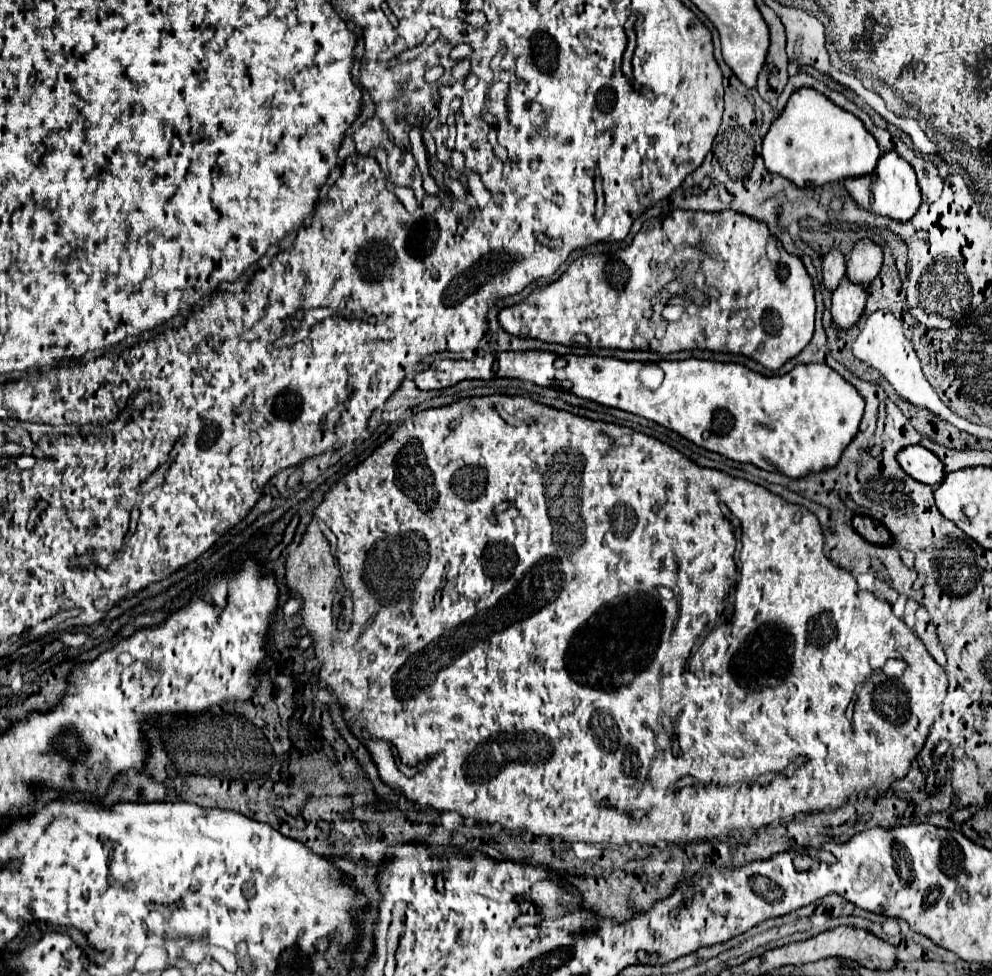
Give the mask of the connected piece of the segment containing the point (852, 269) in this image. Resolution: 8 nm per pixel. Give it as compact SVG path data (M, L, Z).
M860 240L854 244L848 258L846 276L862 286L868 286L882 268L882 248L872 240Z

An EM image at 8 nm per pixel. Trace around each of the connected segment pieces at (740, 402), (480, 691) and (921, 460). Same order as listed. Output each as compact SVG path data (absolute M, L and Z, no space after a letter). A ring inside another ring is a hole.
M530 350L530 354L486 354L486 356L474 356L472 360L436 360L434 366L426 372L420 372L416 376L416 386L420 390L440 390L440 388L448 388L448 386L454 386L462 380L490 380L494 376L500 376L500 378L516 378L516 380L528 380L528 382L534 382L538 386L548 386L548 388L568 388L572 394L576 394L578 398L586 398L586 400L592 400L592 402L598 402L602 406L610 406L610 408L618 408L618 410L626 410L626 412L632 412L632 414L638 414L638 416L644 416L664 428L670 428L674 430L676 434L680 434L682 438L694 442L696 446L700 448L706 448L710 452L716 452L728 460L734 460L734 462L744 462L744 464L754 464L762 470L768 470L768 472L782 472L784 476L788 478L804 478L808 474L814 474L814 472L822 472L822 470L828 470L828 468L834 468L838 462L840 462L840 456L842 456L842 450L852 442L852 438L856 436L858 432L858 426L860 426L860 420L862 420L862 414L864 414L864 400L862 396L858 394L858 390L854 390L840 374L836 374L830 366L826 364L810 364L810 366L802 366L798 364L792 372L784 374L784 376L772 376L772 378L766 378L758 372L752 372L740 364L720 364L720 362L708 362L708 360L696 360L696 358L688 358L688 360L682 360L682 362L658 362L658 366L664 370L664 382L660 384L658 390L644 390L642 382L640 382L640 376L638 376L638 370L642 368L642 362L622 362L622 360L616 360L616 358L600 358L600 356L572 356L572 358L566 358L566 356L556 356L552 352L540 352L540 350ZM704 432L710 432L708 438L704 438Z
M494 394L494 396L482 396L482 398L464 398L458 400L450 406L442 406L442 408L430 408L430 410L422 410L418 414L414 414L412 418L408 418L406 422L402 422L398 426L398 430L394 432L392 438L388 438L372 456L368 456L360 466L356 466L350 474L346 474L338 484L334 484L334 488L324 496L324 502L314 510L314 518L300 542L300 546L286 558L284 564L284 576L286 576L286 586L290 590L292 596L298 596L302 600L302 608L300 608L300 616L302 616L302 626L306 628L306 634L312 636L312 648L314 654L318 658L318 682L324 684L328 690L332 690L336 694L336 702L340 704L342 712L344 712L344 720L350 722L352 726L358 726L362 732L368 732L372 738L376 740L386 740L390 742L400 760L410 766L416 768L414 776L404 776L400 770L390 770L388 778L384 776L382 782L388 784L394 792L404 794L404 798L408 802L412 802L418 808L434 808L436 812L448 812L454 810L458 812L464 820L472 818L476 824L500 824L504 830L512 830L512 832L526 832L532 834L534 838L562 838L562 842L566 846L572 846L574 842L588 842L588 844L612 844L612 846L622 846L622 844L632 844L638 842L640 846L654 846L656 842L666 842L666 844L690 844L690 842L704 842L704 840L712 840L712 838L722 838L722 836L730 836L734 832L746 832L746 830L758 830L762 826L772 824L774 820L780 822L790 822L796 814L814 814L814 812L822 812L826 808L840 808L852 794L860 794L860 792L868 792L870 788L876 790L876 794L884 794L890 784L894 780L900 780L908 774L912 760L920 754L932 724L940 718L942 714L942 700L946 696L948 690L948 676L946 670L934 662L934 658L930 656L930 652L926 650L926 646L922 644L922 640L916 636L914 630L910 630L904 620L896 618L892 614L892 608L886 600L878 600L874 594L870 592L862 592L858 590L858 584L854 580L854 576L838 566L834 566L822 552L824 546L824 534L820 528L818 518L808 512L802 506L790 504L786 500L782 500L780 496L768 492L762 486L756 486L752 482L740 480L740 478L732 478L720 470L710 470L710 468L700 468L694 462L690 462L686 456L682 456L680 452L676 452L674 448L646 436L640 432L632 432L624 426L616 426L616 424L606 424L606 422L594 422L588 418L580 418L574 416L570 412L562 412L562 410L554 410L548 406L542 406L530 398L522 398L522 396L504 396L504 394ZM720 502L724 502L728 506L728 510L734 514L734 518L740 520L740 528L742 528L742 536L740 536L740 546L738 540L734 536L734 526L724 518L722 510L720 510ZM326 532L332 532L336 536L336 540L330 540ZM444 580L442 586L442 598L440 604L434 604L434 596L440 588L440 582ZM342 596L352 596L352 620L350 624L344 624L338 618L338 606L340 606L340 598ZM888 660L902 660L906 662L906 674L902 674L902 678L896 676L888 676L884 672L886 662ZM860 686L856 704L854 704L854 716L852 722L848 722L846 718L846 708L856 692L856 688ZM796 758L800 758L800 772L794 774L792 778L782 778L782 774L786 772L788 766L792 766L796 762ZM766 774L778 774L778 778L770 778L770 782L758 782L758 778L766 776ZM692 776L700 782L680 782L682 778Z
M920 444L908 446L906 450L898 452L898 464L902 470L914 478L920 484L936 486L944 480L944 464L940 462L938 456L934 456L930 450L926 450Z

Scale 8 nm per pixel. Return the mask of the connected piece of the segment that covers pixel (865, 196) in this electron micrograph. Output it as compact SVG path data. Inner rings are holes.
M884 152L872 174L860 176L860 178L848 178L844 186L850 192L850 196L858 202L858 206L862 206L864 210L870 210L874 214L888 216L900 222L908 222L918 212L920 200L922 200L914 168L910 168L908 162L898 158L898 154L894 152Z

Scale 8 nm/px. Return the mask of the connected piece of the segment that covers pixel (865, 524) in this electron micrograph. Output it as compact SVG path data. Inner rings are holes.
M854 516L852 524L854 524L856 532L858 532L864 540L868 540L868 542L872 542L872 544L888 546L888 544L892 542L892 536L890 536L888 528L886 528L882 522L878 522L876 518L870 518L870 516Z

